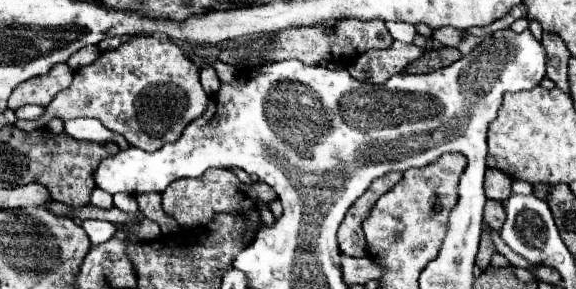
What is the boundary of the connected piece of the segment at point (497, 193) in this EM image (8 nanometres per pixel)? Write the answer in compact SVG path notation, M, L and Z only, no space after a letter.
M487 169L485 173L485 195L487 199L495 199L495 201L503 201L505 197L511 195L511 183L513 179L499 171L499 169Z

